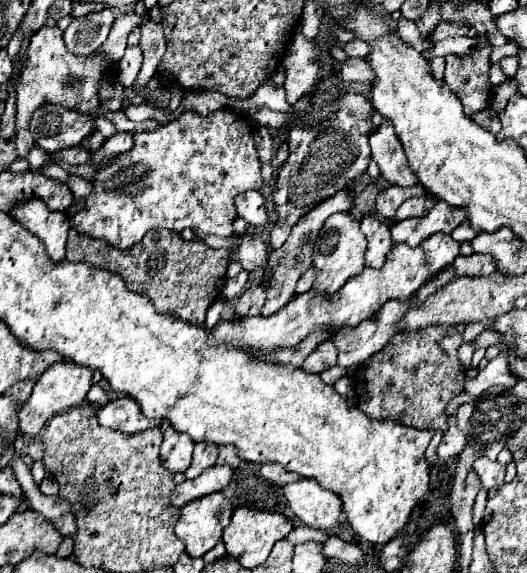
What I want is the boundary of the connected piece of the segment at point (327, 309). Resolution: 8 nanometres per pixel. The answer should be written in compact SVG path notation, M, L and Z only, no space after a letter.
M436 234L424 240L424 244L410 248L406 244L396 244L384 262L380 270L374 270L370 266L364 266L360 274L356 274L352 280L336 292L336 296L322 298L316 296L316 292L306 292L300 296L292 298L292 304L284 308L284 312L276 312L276 316L252 316L252 318L242 318L242 320L232 320L232 322L220 322L216 328L212 328L212 342L226 342L232 346L238 346L246 350L252 358L262 360L260 356L254 356L250 352L252 346L260 348L262 352L272 352L272 348L288 348L292 344L300 344L304 336L314 332L318 326L334 326L334 330L344 328L354 328L368 316L372 316L376 310L382 308L384 302L388 300L410 300L416 296L416 292L430 282L438 272L444 268L452 266L456 256L460 256L460 244L452 240L450 234Z

